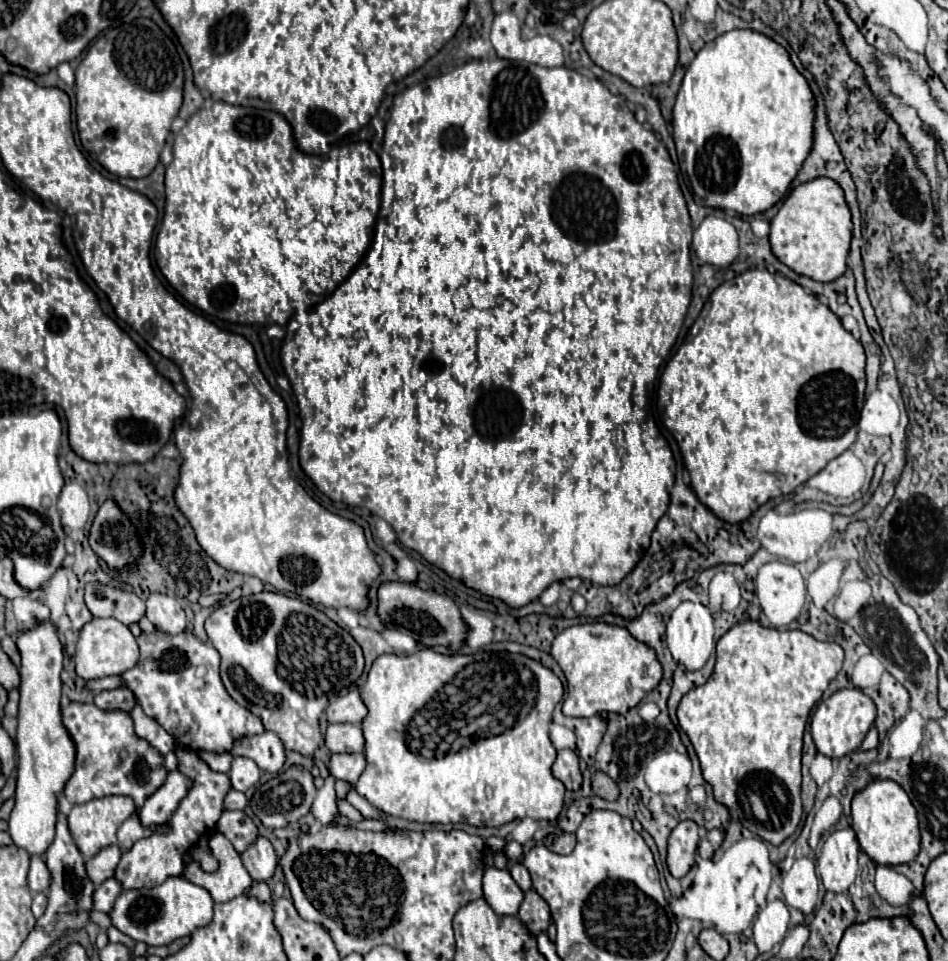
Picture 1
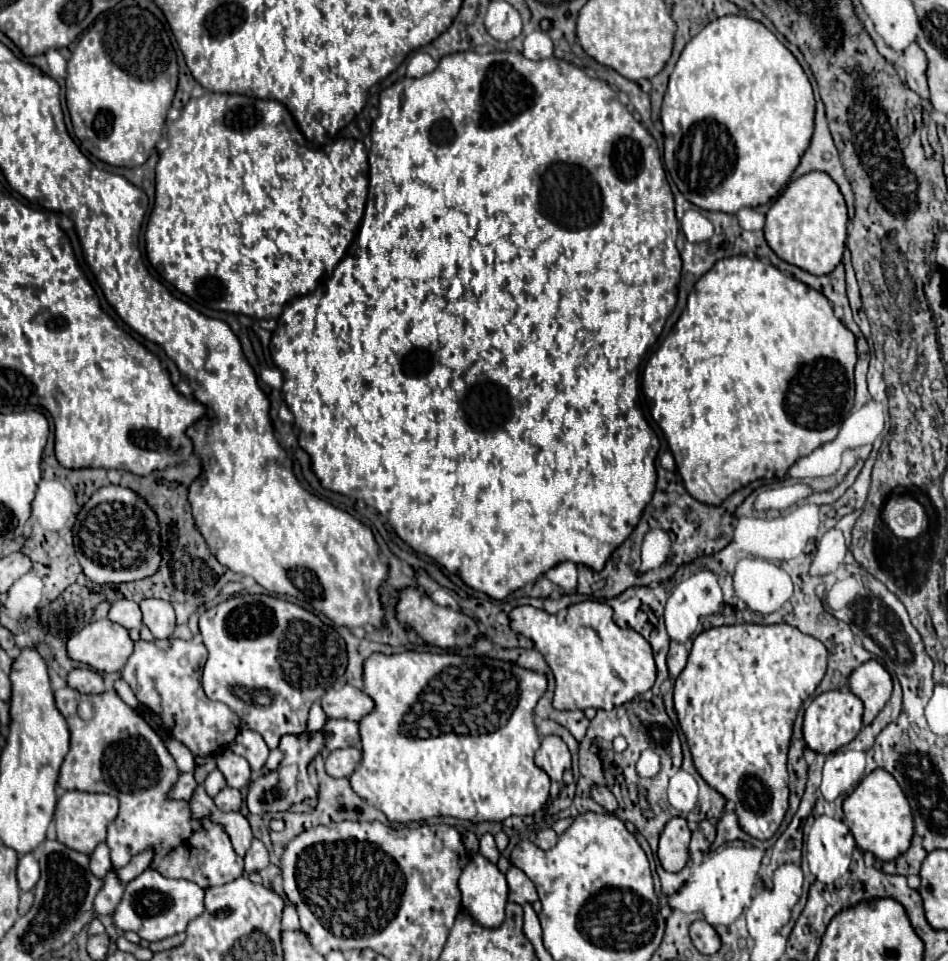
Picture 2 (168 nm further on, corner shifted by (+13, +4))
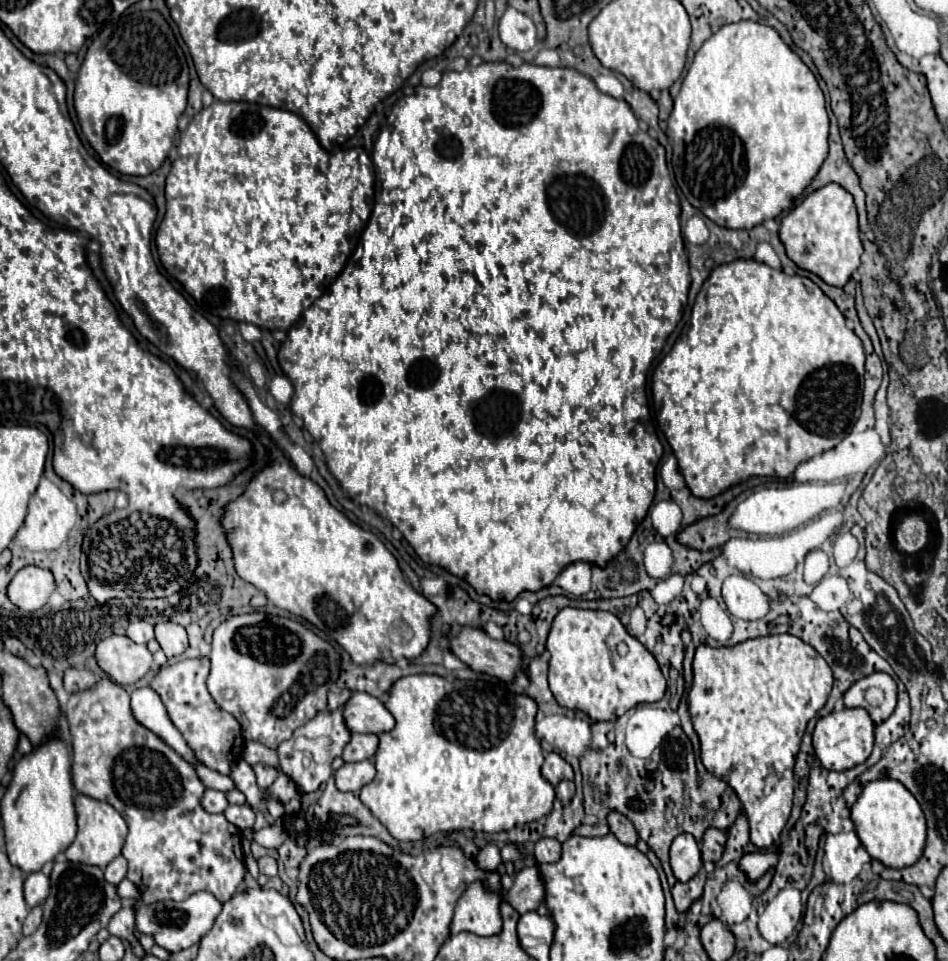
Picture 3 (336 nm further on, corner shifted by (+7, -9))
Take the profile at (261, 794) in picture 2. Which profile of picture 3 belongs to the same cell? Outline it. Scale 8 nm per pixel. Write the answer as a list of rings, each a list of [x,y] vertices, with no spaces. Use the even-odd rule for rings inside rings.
[[[343,705],[337,707],[335,711],[321,711],[307,725],[297,729],[289,741],[283,741],[277,747],[281,771],[285,775],[289,775],[301,787],[301,791],[305,791],[305,793],[315,791],[315,789],[319,789],[319,785],[323,781],[327,781],[331,777],[331,773],[333,773],[331,763],[335,757],[341,755],[341,751],[349,739],[351,739],[351,733],[343,719]]]

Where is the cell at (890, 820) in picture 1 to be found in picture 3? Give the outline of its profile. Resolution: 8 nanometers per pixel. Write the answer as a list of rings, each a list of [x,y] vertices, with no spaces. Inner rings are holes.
[[[877,779],[867,783],[851,809],[851,819],[855,823],[855,833],[869,855],[885,867],[903,869],[913,865],[923,855],[927,837],[925,815],[913,793],[903,783],[895,779]]]

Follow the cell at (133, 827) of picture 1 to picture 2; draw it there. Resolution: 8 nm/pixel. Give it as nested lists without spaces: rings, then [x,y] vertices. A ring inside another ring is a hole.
[[[65,686],[55,692],[55,704],[71,732],[71,748],[63,760],[57,784],[63,790],[105,792],[117,796],[123,808],[107,828],[105,840],[115,870],[123,868],[135,854],[151,846],[155,850],[151,868],[167,878],[183,878],[201,888],[209,888],[227,884],[243,874],[243,858],[237,856],[221,826],[207,818],[193,822],[185,800],[173,802],[165,798],[169,786],[177,780],[179,770],[159,734],[141,714],[129,710],[113,690],[99,696],[83,696]],[[83,700],[91,702],[93,708],[89,720],[79,714],[79,704]]]

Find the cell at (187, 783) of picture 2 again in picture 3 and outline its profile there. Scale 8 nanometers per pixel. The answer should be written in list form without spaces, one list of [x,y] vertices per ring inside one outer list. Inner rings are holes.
[[[207,789],[201,803],[203,803],[205,811],[209,811],[209,813],[223,813],[229,807],[227,795],[223,791],[215,791],[215,789]]]

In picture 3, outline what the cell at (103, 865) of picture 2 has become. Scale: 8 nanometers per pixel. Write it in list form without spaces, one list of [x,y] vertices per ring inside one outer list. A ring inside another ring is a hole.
[[[123,855],[115,857],[107,867],[105,867],[105,879],[113,885],[119,885],[127,875],[127,861]]]

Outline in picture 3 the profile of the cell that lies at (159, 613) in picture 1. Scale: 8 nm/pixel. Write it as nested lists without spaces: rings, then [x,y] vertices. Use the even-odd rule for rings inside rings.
[[[171,621],[157,623],[155,625],[155,637],[157,637],[161,649],[165,651],[165,655],[169,659],[179,657],[189,647],[185,629],[181,625],[177,625],[177,623],[171,623]]]

